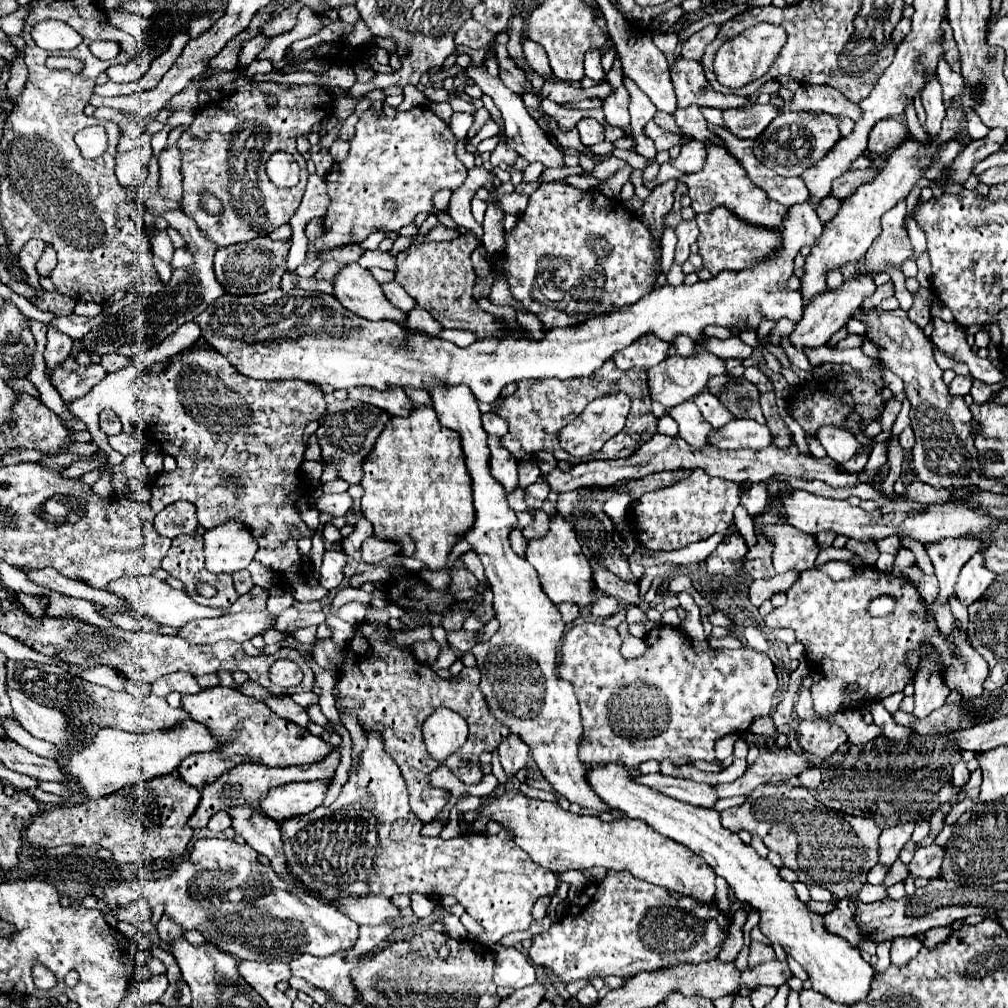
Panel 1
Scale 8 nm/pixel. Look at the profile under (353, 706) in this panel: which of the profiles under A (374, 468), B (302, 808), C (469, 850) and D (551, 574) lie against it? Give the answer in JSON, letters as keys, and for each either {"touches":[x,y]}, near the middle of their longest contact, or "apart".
{"A":"apart","B":"apart","C":{"touches":[399,769]},"D":"apart"}

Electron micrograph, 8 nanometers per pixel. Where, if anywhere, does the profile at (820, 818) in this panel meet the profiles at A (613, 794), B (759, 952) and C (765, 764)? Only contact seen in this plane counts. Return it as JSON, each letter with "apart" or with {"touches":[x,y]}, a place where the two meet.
{"A":{"touches":[723,826]},"B":"apart","C":{"touches":[768,784]}}

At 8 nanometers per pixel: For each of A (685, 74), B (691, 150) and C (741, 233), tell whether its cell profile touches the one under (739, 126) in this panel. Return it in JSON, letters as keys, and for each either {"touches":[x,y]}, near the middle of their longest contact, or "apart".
{"A":{"touches":[736,106]},"B":"apart","C":"apart"}

